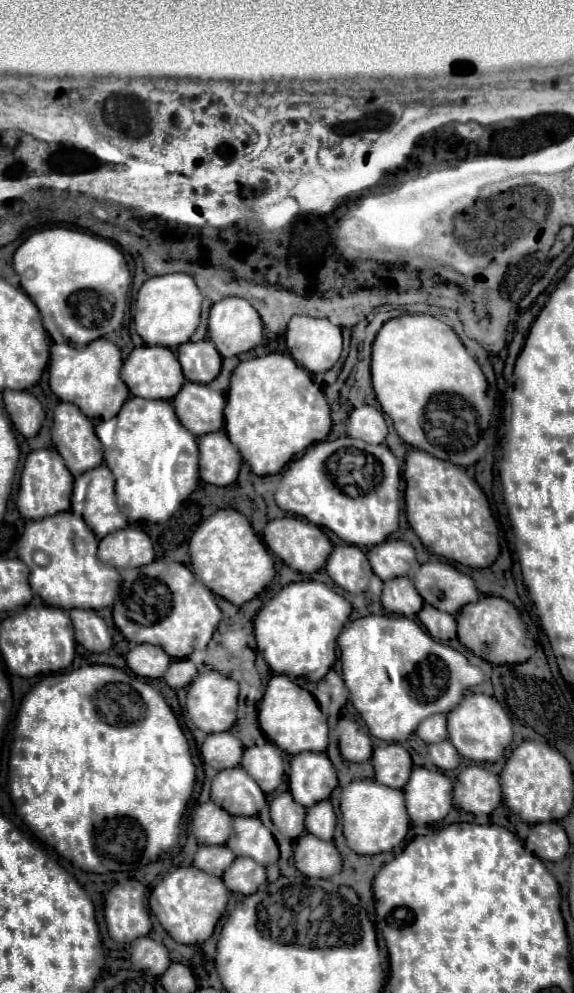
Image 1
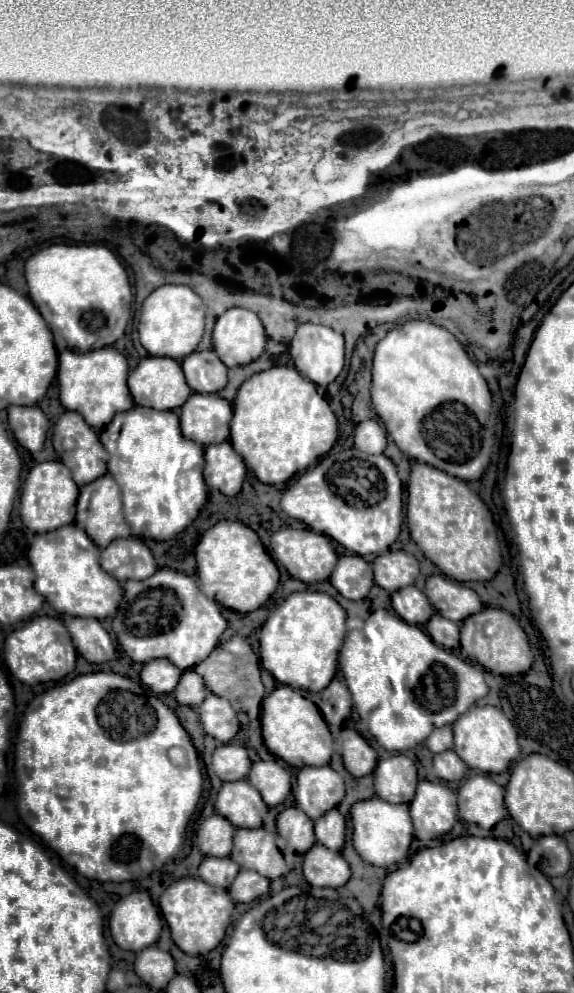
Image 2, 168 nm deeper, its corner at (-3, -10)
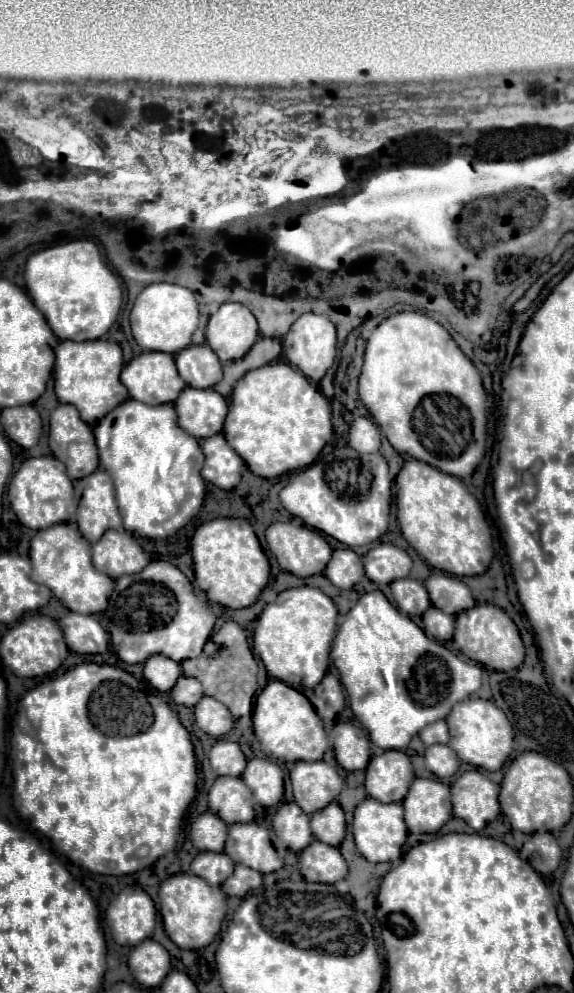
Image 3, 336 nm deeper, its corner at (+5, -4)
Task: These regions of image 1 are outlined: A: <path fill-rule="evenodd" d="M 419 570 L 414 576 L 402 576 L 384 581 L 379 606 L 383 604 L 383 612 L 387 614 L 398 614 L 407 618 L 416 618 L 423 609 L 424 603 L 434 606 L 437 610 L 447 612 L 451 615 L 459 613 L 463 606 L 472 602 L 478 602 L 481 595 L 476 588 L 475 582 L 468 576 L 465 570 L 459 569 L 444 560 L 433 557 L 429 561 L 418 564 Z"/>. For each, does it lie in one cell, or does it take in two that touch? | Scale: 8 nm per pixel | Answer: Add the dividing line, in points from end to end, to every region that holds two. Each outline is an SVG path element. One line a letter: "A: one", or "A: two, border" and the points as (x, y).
A: two, border (411, 576), (412, 584), (424, 602)

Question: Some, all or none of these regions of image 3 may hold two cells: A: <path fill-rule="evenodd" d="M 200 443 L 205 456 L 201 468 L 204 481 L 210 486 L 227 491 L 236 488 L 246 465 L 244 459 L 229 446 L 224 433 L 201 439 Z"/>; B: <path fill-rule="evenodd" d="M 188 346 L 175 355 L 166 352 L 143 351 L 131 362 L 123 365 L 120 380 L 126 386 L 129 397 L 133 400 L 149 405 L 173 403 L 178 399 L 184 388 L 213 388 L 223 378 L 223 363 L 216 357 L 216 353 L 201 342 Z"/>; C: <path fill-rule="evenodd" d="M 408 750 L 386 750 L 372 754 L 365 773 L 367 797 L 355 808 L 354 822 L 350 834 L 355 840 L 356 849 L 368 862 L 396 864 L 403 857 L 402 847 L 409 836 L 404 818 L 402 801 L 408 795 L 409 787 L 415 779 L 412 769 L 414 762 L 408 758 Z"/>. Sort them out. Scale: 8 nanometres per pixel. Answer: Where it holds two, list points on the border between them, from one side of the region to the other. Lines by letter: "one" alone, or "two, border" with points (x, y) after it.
A: one
B: two, border (175, 355), (173, 359), (176, 372), (187, 386)
C: two, border (367, 797), (373, 797), (383, 802), (396, 801), (401, 803)

